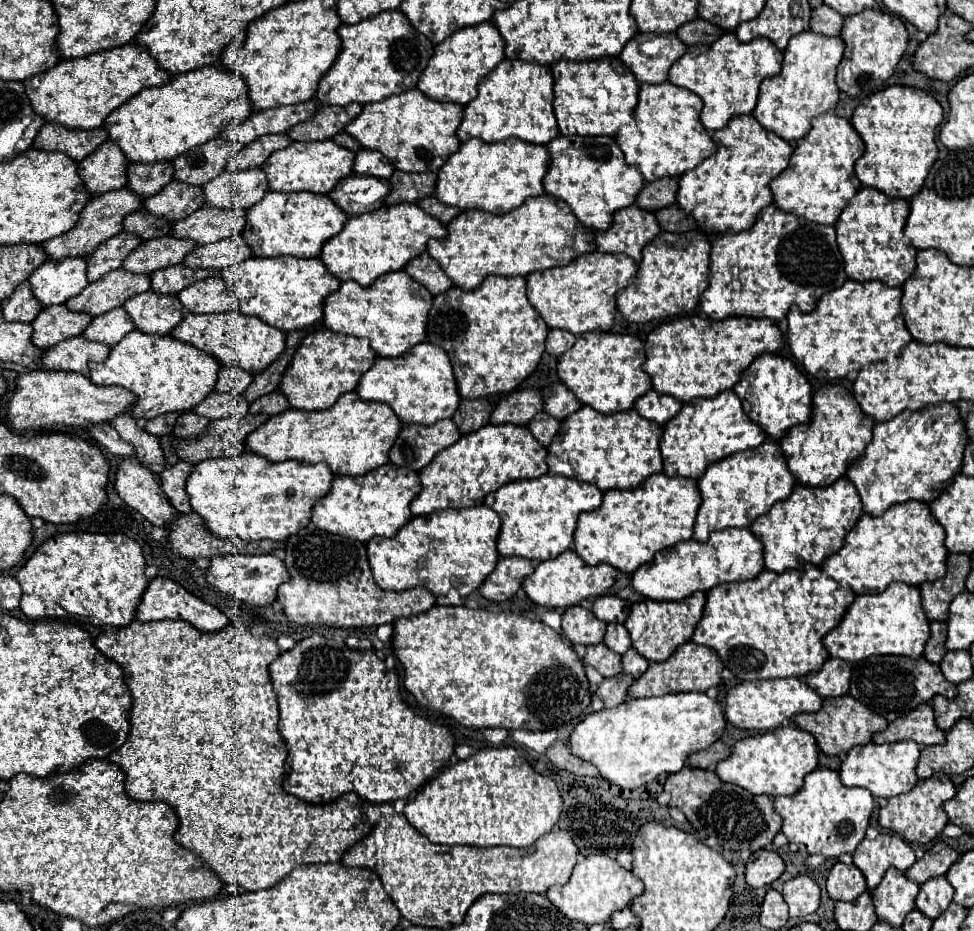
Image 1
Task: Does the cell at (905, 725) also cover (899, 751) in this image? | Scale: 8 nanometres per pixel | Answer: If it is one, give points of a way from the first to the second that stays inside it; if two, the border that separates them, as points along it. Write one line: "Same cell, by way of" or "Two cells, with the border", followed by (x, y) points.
Two cells, with the border (872, 741), (876, 744), (887, 744), (901, 741), (914, 741), (916, 742), (916, 744), (919, 744), (921, 746)

